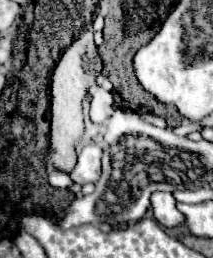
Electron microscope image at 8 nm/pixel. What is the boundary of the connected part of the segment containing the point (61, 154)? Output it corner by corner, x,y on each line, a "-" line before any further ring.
93,32
81,34
59,58
53,68
51,82
49,82
49,96
51,96
51,134
49,134
49,162
53,168
69,174
77,164
77,142
83,136
83,100
89,88
95,84
97,74
101,74
103,62
93,42

